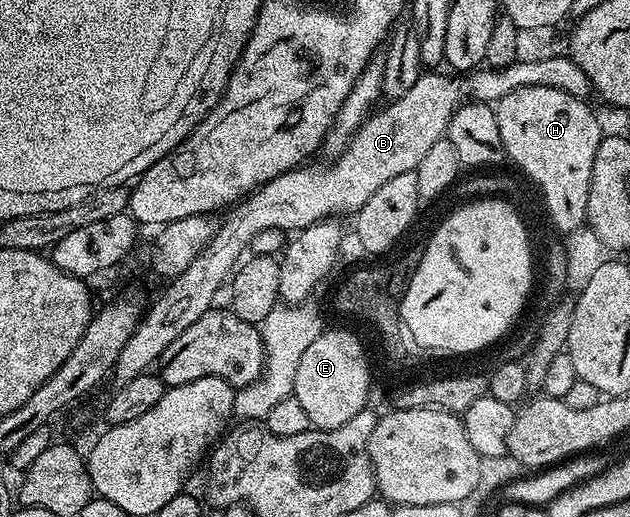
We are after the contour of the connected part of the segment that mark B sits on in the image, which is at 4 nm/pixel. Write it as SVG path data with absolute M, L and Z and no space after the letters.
M567 54L548 55L545 59L523 59L505 67L484 65L475 71L460 73L455 77L451 74L448 76L436 75L440 73L422 73L405 95L391 100L387 104L389 107L381 106L379 110L364 120L364 124L357 129L348 142L347 149L342 154L335 156L329 162L332 164L325 171L319 171L316 167L308 167L312 165L301 165L294 171L287 171L274 177L269 183L262 184L251 195L241 199L223 216L225 219L218 223L213 230L212 240L202 249L202 253L198 253L198 257L194 257L194 261L190 261L190 265L186 265L186 269L182 269L182 273L171 280L165 286L168 288L145 310L136 331L130 333L130 341L126 341L126 347L122 349L122 353L118 353L118 361L114 368L115 382L121 384L126 381L134 381L134 377L145 374L151 368L148 367L151 363L152 366L159 364L160 355L166 349L166 345L170 345L170 341L174 341L174 337L186 333L186 329L190 329L190 325L194 325L194 321L198 321L198 317L213 310L215 303L212 302L215 301L220 286L223 283L225 286L229 282L234 268L248 251L250 241L254 241L254 236L262 233L262 229L282 229L285 233L298 232L303 227L322 223L333 217L340 217L336 215L344 215L347 211L349 213L360 211L362 205L366 205L366 201L370 201L370 197L374 197L374 193L378 193L378 189L382 189L382 185L386 185L386 181L390 181L390 177L398 177L398 173L415 171L416 166L422 161L422 157L426 157L426 152L434 146L434 141L445 138L450 117L454 117L456 110L463 107L465 103L471 101L495 105L502 97L506 97L506 93L514 93L514 89L523 87L562 89L562 93L570 93L570 97L578 97L583 100L589 98L588 78Z

